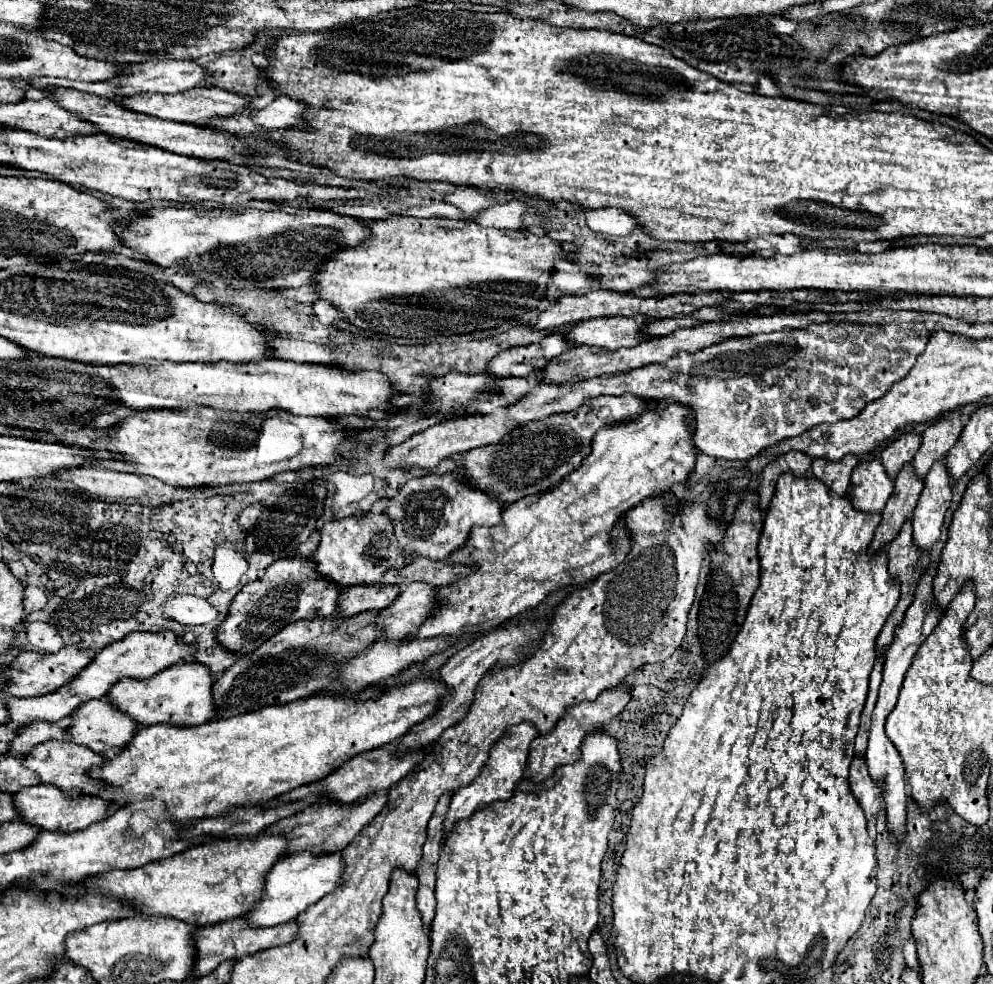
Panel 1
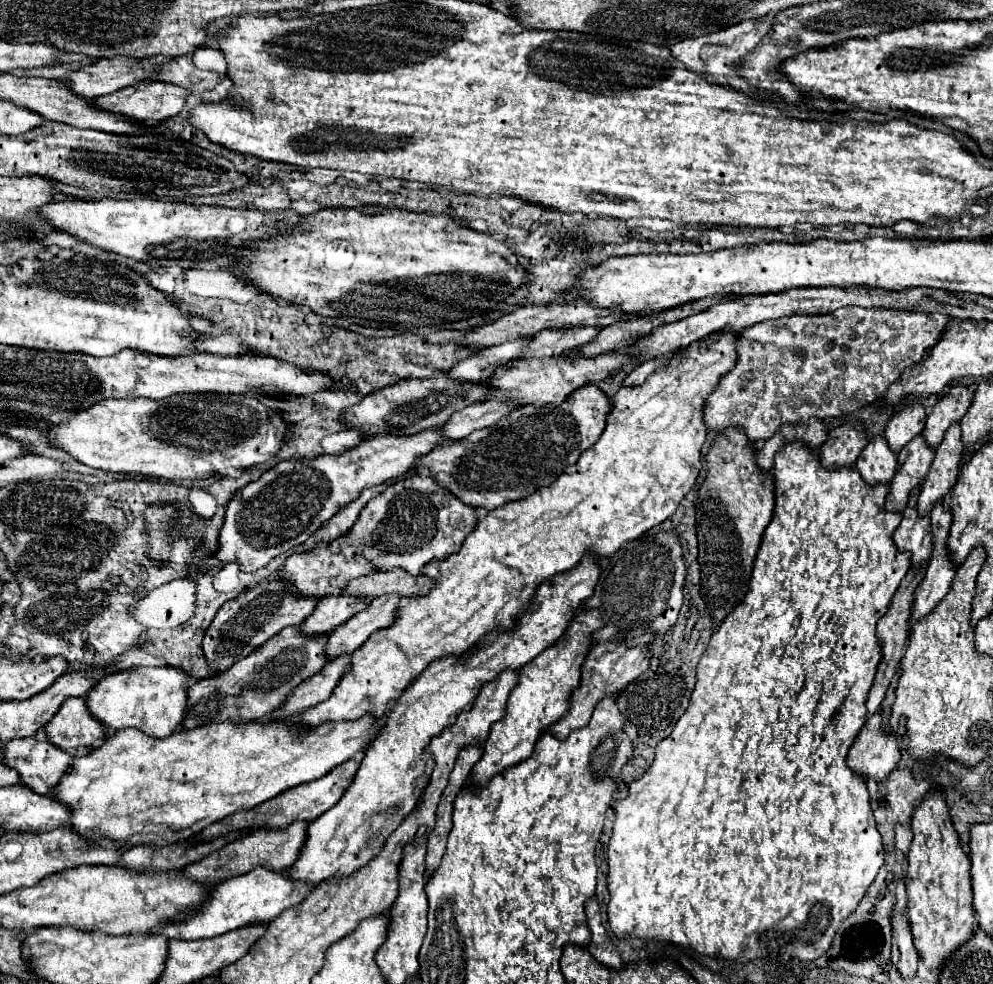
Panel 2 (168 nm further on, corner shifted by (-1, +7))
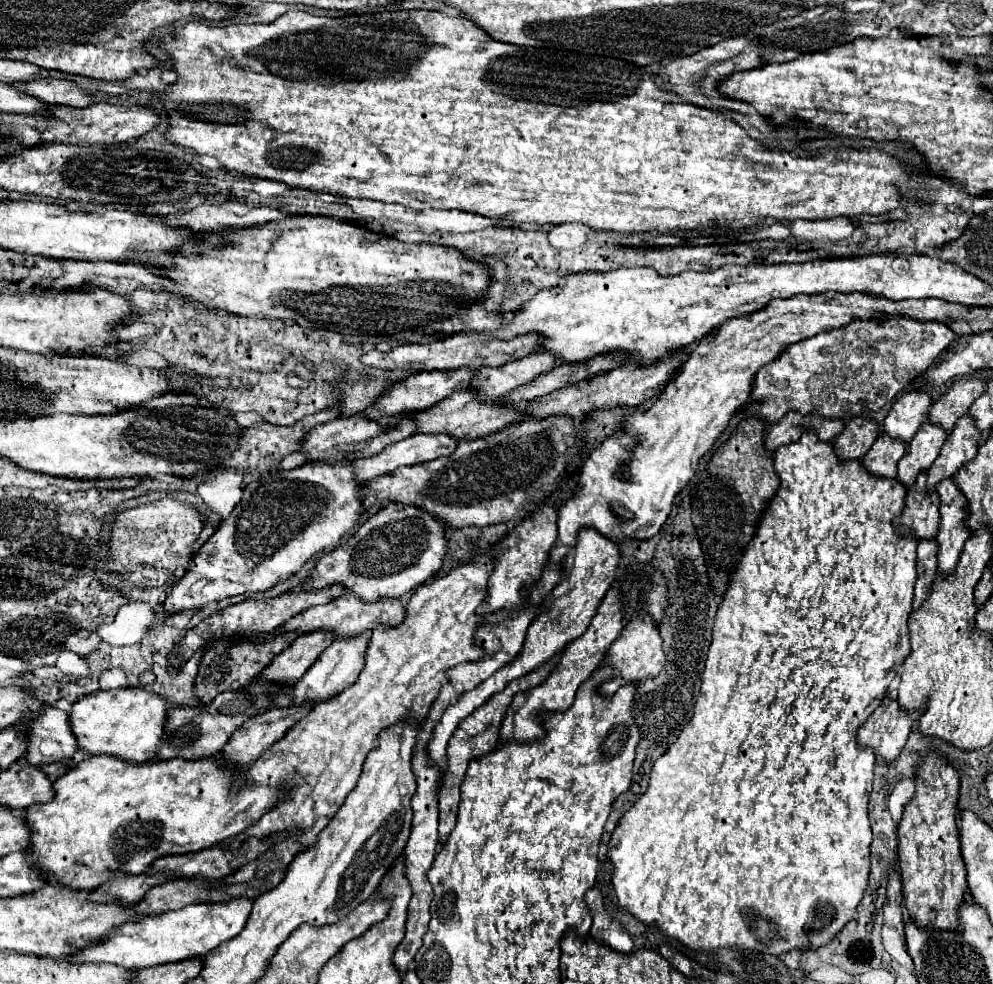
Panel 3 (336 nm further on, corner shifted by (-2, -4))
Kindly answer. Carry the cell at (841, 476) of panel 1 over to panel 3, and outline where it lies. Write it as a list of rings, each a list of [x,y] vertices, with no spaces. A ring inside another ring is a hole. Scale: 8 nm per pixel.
[[[856,416],[852,418],[852,422],[846,422],[842,434],[834,440],[834,448],[840,458],[858,460],[870,450],[876,438],[878,438],[878,424],[870,418]]]

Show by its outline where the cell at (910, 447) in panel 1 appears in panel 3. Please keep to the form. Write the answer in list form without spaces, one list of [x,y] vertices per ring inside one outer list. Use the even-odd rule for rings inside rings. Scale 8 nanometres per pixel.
[[[910,390],[902,394],[892,410],[888,412],[884,420],[884,430],[892,438],[900,438],[904,442],[910,442],[918,428],[928,420],[928,410],[930,410],[930,396],[922,390]]]

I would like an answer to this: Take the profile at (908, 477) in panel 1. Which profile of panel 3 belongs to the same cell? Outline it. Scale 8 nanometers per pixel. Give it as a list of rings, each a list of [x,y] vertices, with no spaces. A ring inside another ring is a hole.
[[[926,420],[920,426],[916,436],[908,442],[906,454],[898,462],[898,480],[904,486],[912,486],[916,476],[924,468],[932,466],[932,462],[940,454],[940,448],[942,448],[946,436],[948,436],[946,430],[938,424],[932,424],[930,420]]]

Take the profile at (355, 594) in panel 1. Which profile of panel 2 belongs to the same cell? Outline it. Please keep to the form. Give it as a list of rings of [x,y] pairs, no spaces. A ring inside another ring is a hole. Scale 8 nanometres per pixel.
[[[329,595],[327,599],[319,599],[317,609],[313,611],[313,615],[299,627],[303,633],[307,631],[307,635],[315,635],[315,633],[331,633],[335,627],[343,625],[345,621],[349,621],[357,611],[363,611],[373,599],[355,599],[351,595]]]

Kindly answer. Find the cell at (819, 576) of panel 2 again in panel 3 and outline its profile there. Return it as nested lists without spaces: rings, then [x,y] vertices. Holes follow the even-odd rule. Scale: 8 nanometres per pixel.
[[[812,432],[802,434],[794,444],[780,446],[774,452],[774,466],[780,476],[780,488],[764,508],[756,534],[744,548],[742,560],[732,572],[724,600],[718,606],[694,716],[666,754],[654,762],[646,792],[620,818],[608,852],[612,860],[616,904],[640,922],[656,924],[666,936],[680,940],[688,948],[706,952],[722,946],[740,946],[780,956],[794,948],[820,948],[852,920],[868,884],[872,842],[868,796],[874,778],[872,748],[858,746],[856,730],[880,706],[890,682],[910,654],[906,620],[912,612],[918,542],[916,538],[908,538],[908,534],[896,534],[896,518],[904,506],[906,486],[896,478],[870,476],[860,460],[840,460],[834,452],[834,444],[820,442]]]

